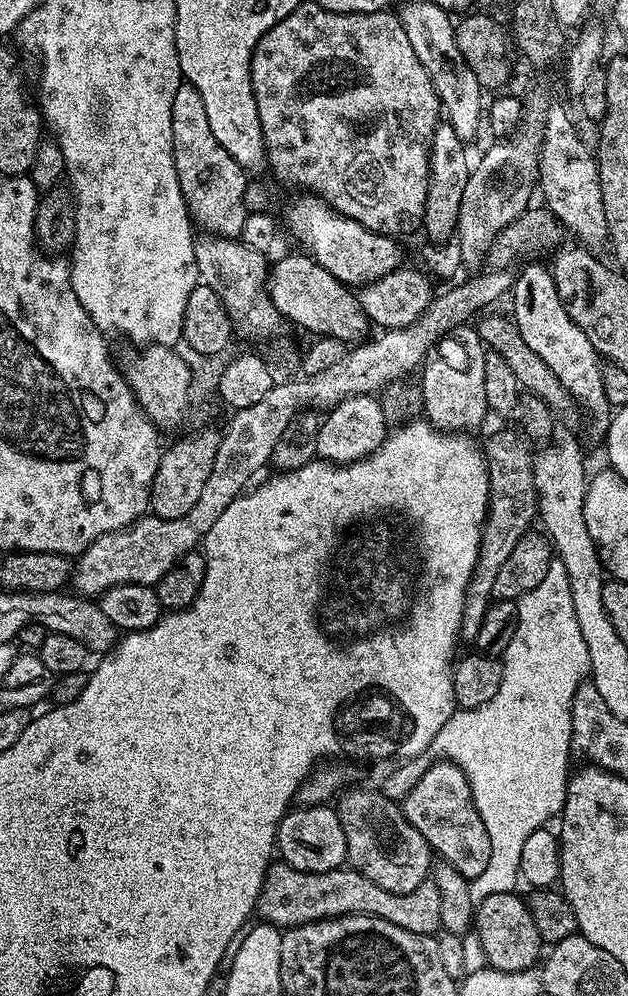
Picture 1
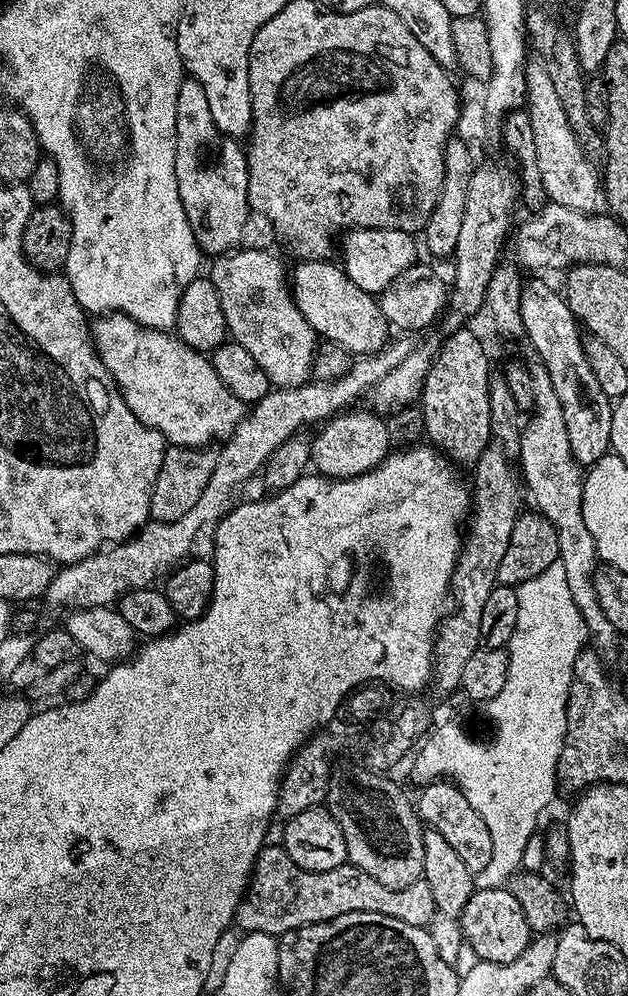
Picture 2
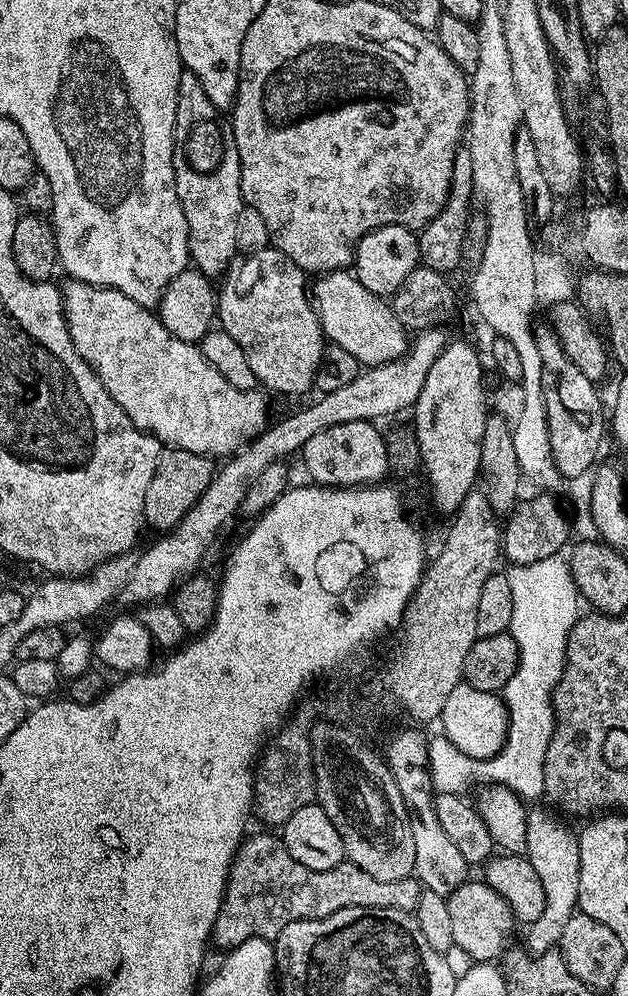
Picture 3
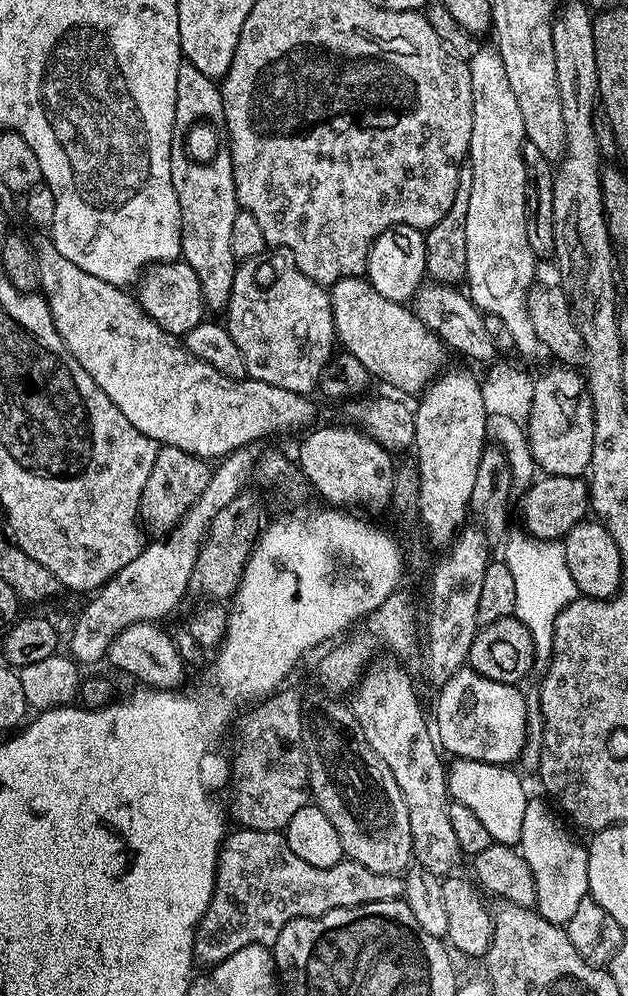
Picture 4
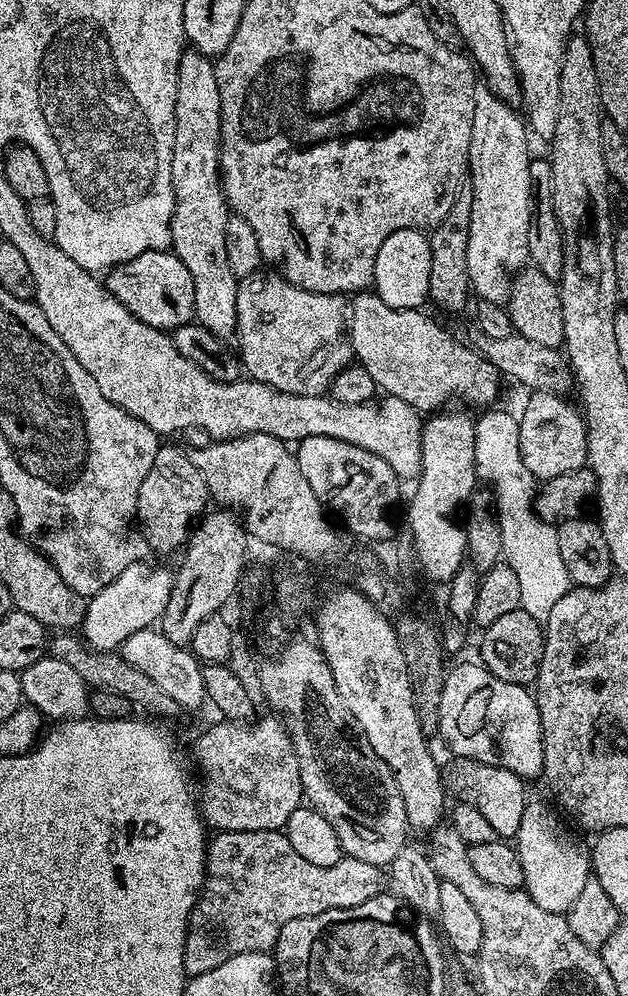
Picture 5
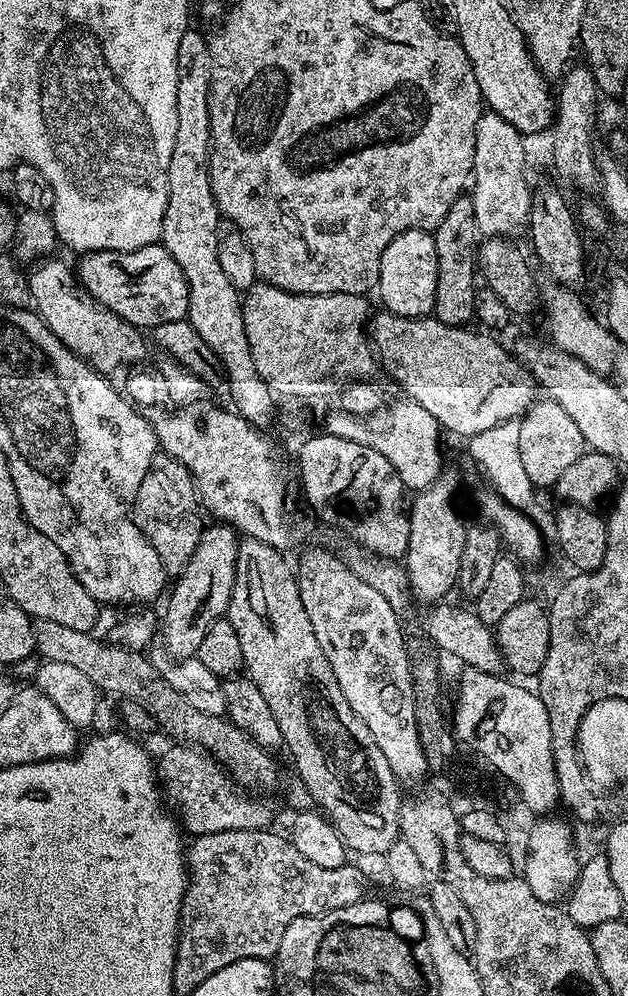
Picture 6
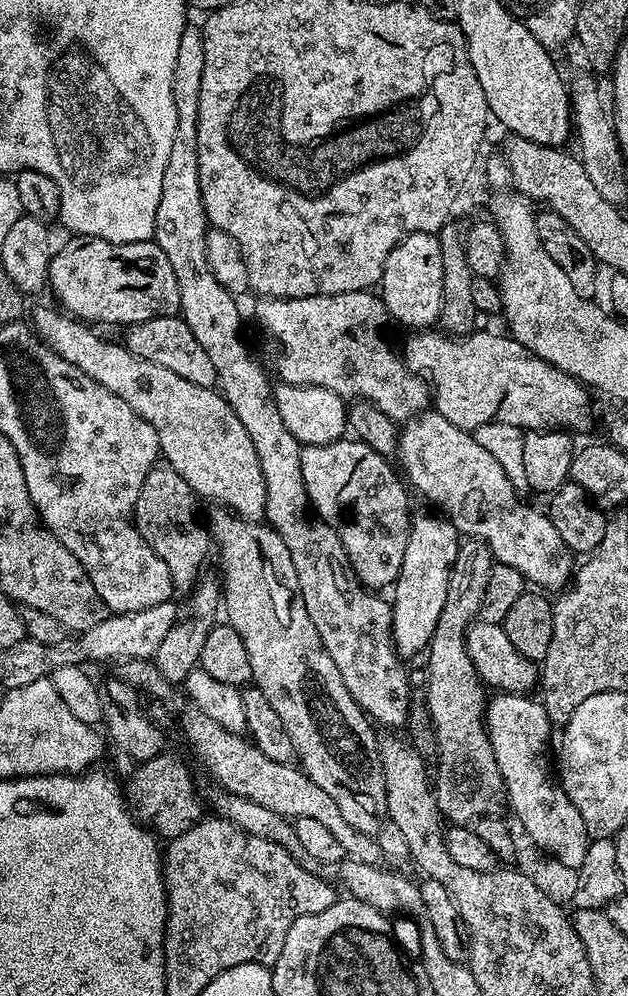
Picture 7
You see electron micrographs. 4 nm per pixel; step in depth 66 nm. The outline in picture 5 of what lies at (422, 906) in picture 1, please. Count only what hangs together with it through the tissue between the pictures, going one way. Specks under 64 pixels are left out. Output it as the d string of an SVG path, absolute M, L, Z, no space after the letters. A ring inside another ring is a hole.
M283 831L216 832L213 837L206 844L204 886L188 919L184 947L188 978L206 974L238 954L271 953L286 922L335 908L362 906L386 888L381 865L344 856L334 866L313 866L295 852Z

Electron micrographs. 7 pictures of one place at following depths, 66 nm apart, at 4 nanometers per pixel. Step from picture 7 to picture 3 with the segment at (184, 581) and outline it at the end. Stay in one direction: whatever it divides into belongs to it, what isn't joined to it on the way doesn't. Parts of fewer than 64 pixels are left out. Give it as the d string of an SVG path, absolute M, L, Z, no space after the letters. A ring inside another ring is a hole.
M165 447L160 454L154 478L146 486L144 503L144 523L150 529L157 528L157 533L167 534L179 524L180 519L198 502L198 498L210 486L213 476L218 471L218 464L213 457L194 454L190 450Z

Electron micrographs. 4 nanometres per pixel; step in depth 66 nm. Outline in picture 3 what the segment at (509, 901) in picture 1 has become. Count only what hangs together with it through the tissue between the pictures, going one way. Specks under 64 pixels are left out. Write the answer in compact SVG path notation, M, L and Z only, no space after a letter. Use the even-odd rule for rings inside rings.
M469 878L446 899L456 948L464 951L472 962L499 961L499 956L507 950L508 943L512 940L512 924L514 925L514 917L506 898L502 898L502 894L498 894L483 879Z

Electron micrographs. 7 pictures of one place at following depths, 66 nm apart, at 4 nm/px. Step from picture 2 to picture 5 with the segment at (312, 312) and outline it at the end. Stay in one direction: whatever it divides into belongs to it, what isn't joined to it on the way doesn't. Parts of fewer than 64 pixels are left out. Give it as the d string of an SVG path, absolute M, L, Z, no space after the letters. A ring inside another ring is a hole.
M372 290L353 295L350 315L347 317L348 340L352 343L353 357L370 373L370 378L374 378L381 393L402 398L402 402L414 406L421 414L435 413L452 399L461 400L464 404L477 404L480 410L495 405L492 403L502 383L502 377L495 366L482 353L477 352L471 343L463 344L455 340L438 321L431 320L426 313L418 308L386 306L386 302L382 302L382 298L378 298Z

